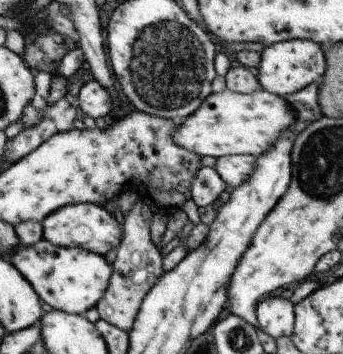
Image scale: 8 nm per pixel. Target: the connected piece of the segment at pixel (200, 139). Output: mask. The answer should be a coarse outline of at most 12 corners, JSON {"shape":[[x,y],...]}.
{"shape":[[210,93],[171,140],[259,156],[295,120],[283,97]]}

